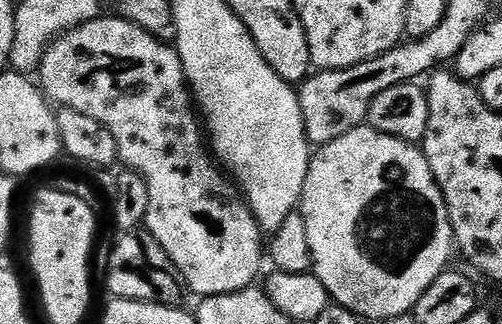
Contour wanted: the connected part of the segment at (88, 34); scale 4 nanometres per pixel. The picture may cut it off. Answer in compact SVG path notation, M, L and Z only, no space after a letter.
M119 17L91 19L89 23L84 23L81 27L67 31L48 46L48 52L44 54L44 60L41 61L38 68L39 75L39 86L53 104L60 107L69 107L78 113L86 113L86 117L94 117L94 121L98 121L100 126L104 128L107 138L111 142L112 139L116 142L116 151L120 154L121 161L124 162L123 166L127 170L135 171L146 181L150 193L150 205L146 209L143 226L146 228L147 234L152 235L154 241L158 241L158 245L162 245L162 249L166 249L166 257L170 257L170 261L174 261L174 265L178 265L178 273L182 273L185 288L191 294L193 291L196 297L225 295L235 291L245 291L247 287L253 286L257 282L255 279L256 274L260 271L260 262L263 259L265 262L266 259L265 240L264 243L260 240L262 238L260 226L254 217L254 213L245 203L243 195L222 174L221 168L214 162L213 156L202 138L202 127L198 122L198 115L194 110L194 100L190 94L188 80L184 77L184 66L175 46L163 43L161 39L155 39L150 33L146 33L146 29L142 29L138 25Z

